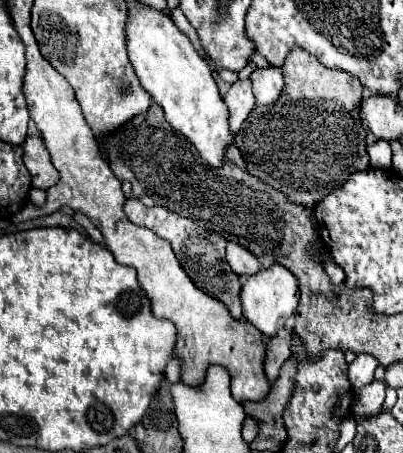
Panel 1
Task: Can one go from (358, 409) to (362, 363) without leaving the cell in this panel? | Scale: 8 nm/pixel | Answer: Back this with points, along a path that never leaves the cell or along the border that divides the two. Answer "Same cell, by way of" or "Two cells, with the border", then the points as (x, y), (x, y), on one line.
Two cells, with the border (354, 390), (361, 389), (361, 387), (369, 385), (369, 383), (372, 383), (374, 380)

